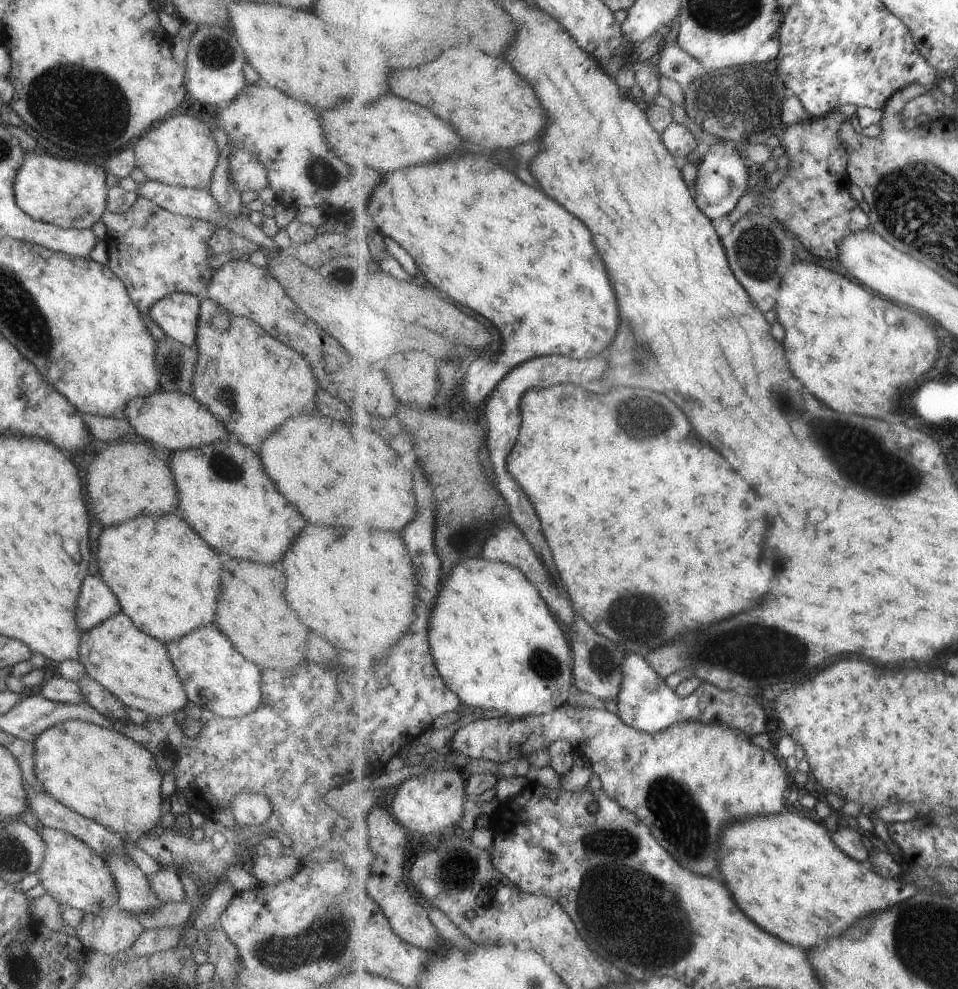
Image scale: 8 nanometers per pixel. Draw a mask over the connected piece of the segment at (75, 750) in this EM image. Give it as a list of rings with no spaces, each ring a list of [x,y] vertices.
[[[66,719],[43,730],[33,740],[37,781],[46,793],[84,818],[105,826],[120,835],[137,837],[153,834],[160,825],[163,774],[152,753],[139,742],[114,729],[107,729],[80,719]]]

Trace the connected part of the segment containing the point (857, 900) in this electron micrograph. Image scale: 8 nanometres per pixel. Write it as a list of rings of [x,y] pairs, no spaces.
[[[787,805],[780,814],[774,816],[752,816],[742,822],[732,822],[732,826],[728,826],[722,836],[724,858],[720,850],[720,868],[740,906],[746,910],[746,914],[760,922],[760,926],[784,938],[786,942],[804,946],[804,950],[808,950],[810,944],[814,948],[828,942],[828,938],[842,934],[868,912],[888,910],[920,892],[918,886],[910,881],[914,876],[910,872],[895,879],[887,879],[872,867],[868,868],[866,864],[846,854],[826,826],[820,819],[807,817],[795,807]]]

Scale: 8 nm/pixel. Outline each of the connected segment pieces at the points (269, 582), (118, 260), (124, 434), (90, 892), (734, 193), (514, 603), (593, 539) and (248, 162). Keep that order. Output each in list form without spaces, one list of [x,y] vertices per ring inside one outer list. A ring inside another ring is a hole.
[[[220,554],[222,586],[213,623],[250,662],[266,668],[294,668],[306,658],[308,628],[298,620],[296,612],[284,600],[284,572],[278,564],[256,564],[252,560],[236,560]]]
[[[138,197],[126,212],[115,213],[107,210],[100,220],[107,228],[104,239],[107,244],[107,264],[124,283],[128,296],[141,313],[149,315],[150,305],[170,293],[192,293],[201,301],[207,298],[207,286],[211,274],[216,270],[207,266],[208,258],[215,254],[207,248],[208,239],[211,239],[218,227],[214,221],[160,210],[153,206],[151,200],[144,197]]]
[[[80,413],[79,415],[89,430],[89,434],[93,437],[96,436],[98,440],[111,443],[120,439],[140,439],[124,416],[98,416],[90,413]]]
[[[44,826],[36,830],[45,846],[37,875],[47,894],[60,905],[82,909],[84,913],[96,913],[98,909],[106,910],[117,904],[119,896],[115,880],[101,854],[72,833]]]
[[[726,140],[727,144],[720,142],[711,147],[705,158],[700,163],[699,175],[694,186],[696,200],[700,208],[713,220],[728,216],[736,210],[742,196],[749,189],[750,170],[749,163],[740,156],[736,150],[736,141]]]
[[[483,556],[465,558],[460,561],[453,570],[452,576],[445,582],[444,590],[440,591],[440,598],[437,598],[437,605],[431,616],[429,637],[434,656],[437,660],[440,672],[445,676],[452,690],[455,690],[464,702],[464,711],[486,708],[489,710],[505,710],[508,715],[541,715],[552,713],[558,707],[571,702],[572,686],[575,682],[575,653],[573,652],[572,640],[564,624],[551,609],[549,602],[540,592],[539,587],[532,582],[532,579],[520,568],[506,561],[495,561]]]
[[[559,384],[531,388],[523,396],[521,409],[523,425],[518,442],[508,457],[510,472],[520,481],[522,488],[530,494],[538,508],[538,514],[544,522],[544,532],[556,554],[560,574],[568,584],[566,588],[577,614],[586,617],[596,630],[623,646],[627,653],[646,656],[653,648],[660,648],[666,642],[676,640],[688,630],[710,626],[760,604],[762,594],[768,590],[764,584],[766,578],[762,578],[760,574],[768,522],[754,516],[754,520],[746,518],[746,522],[742,524],[742,498],[750,498],[742,496],[742,492],[756,490],[734,470],[724,454],[720,454],[710,442],[702,442],[696,432],[690,432],[690,428],[694,428],[692,422],[688,420],[684,410],[680,410],[680,406],[676,406],[668,396],[646,388],[614,388],[609,393],[598,394],[580,385]]]
[[[238,148],[231,156],[232,184],[240,193],[245,190],[262,190],[268,186],[265,166],[250,154]]]

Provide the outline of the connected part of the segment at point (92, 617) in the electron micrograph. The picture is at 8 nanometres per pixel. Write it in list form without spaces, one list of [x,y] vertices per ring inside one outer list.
[[[88,575],[76,597],[75,619],[80,631],[85,631],[122,611],[116,595],[96,575]]]

